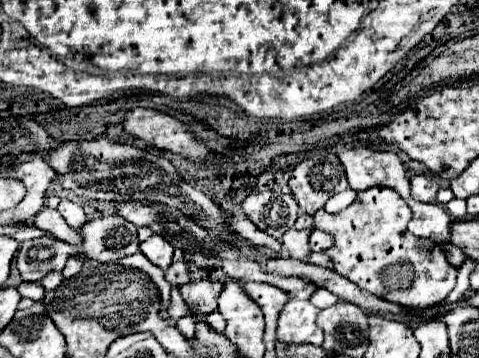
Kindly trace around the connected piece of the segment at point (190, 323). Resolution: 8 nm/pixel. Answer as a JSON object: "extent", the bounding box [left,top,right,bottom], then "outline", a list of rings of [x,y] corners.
{"extent":[176,315,195,339],"outline":[[[191,315],[185,316],[177,321],[176,327],[187,339],[190,339],[195,332],[195,320]]]}

